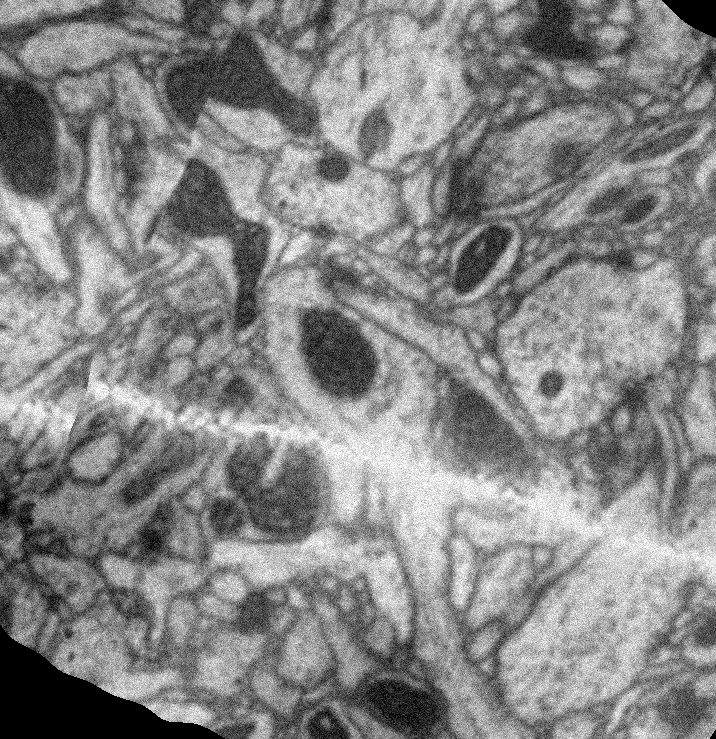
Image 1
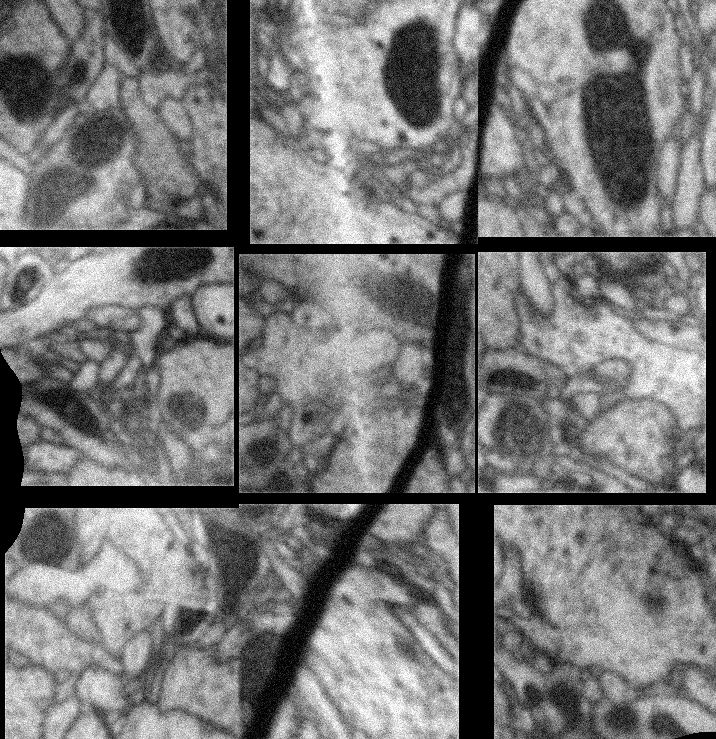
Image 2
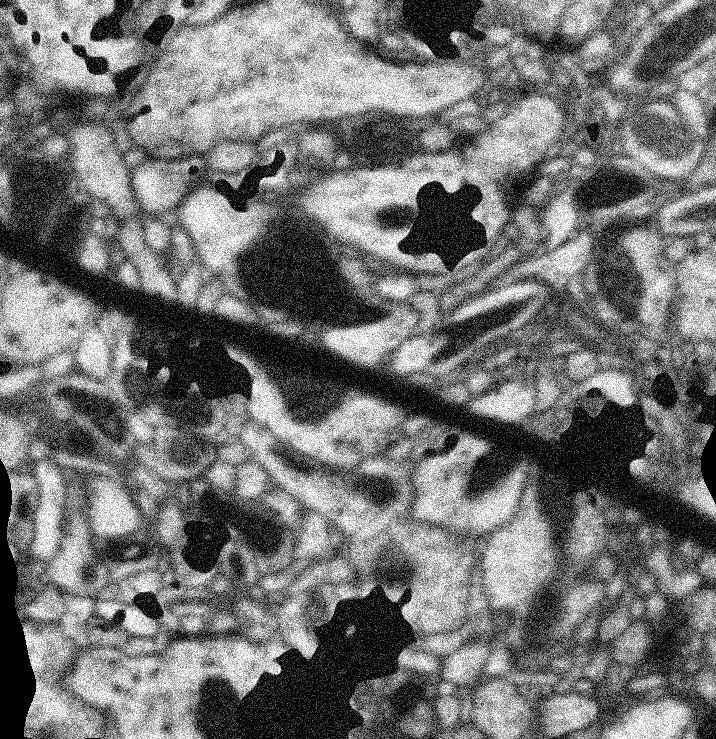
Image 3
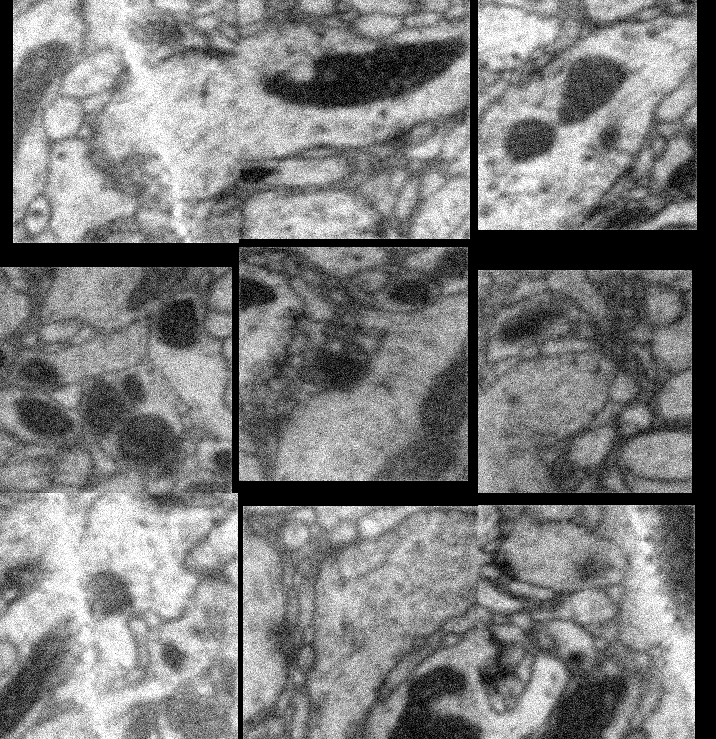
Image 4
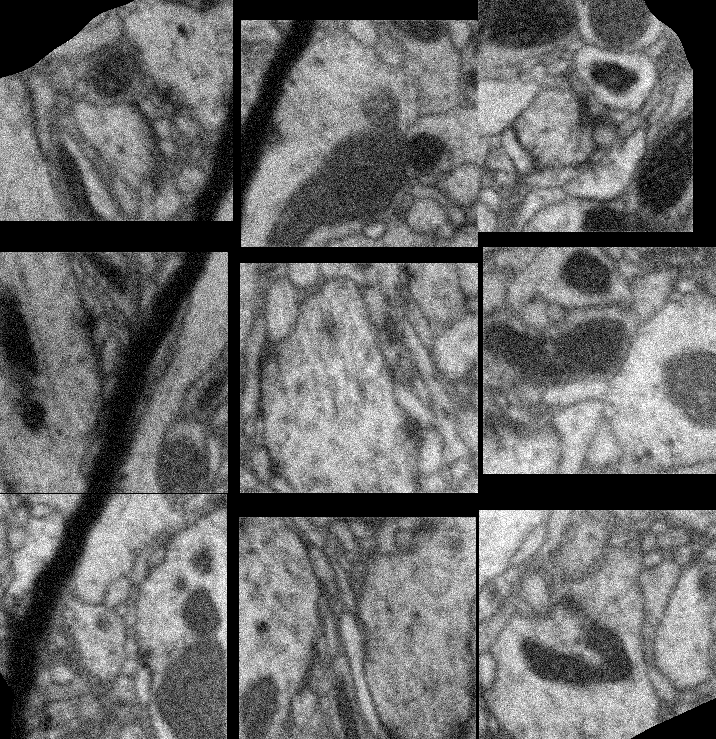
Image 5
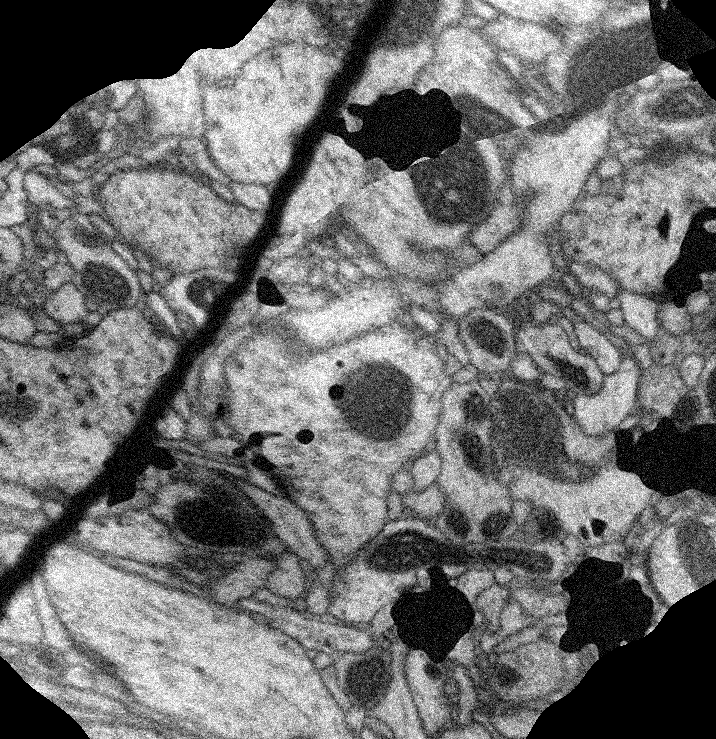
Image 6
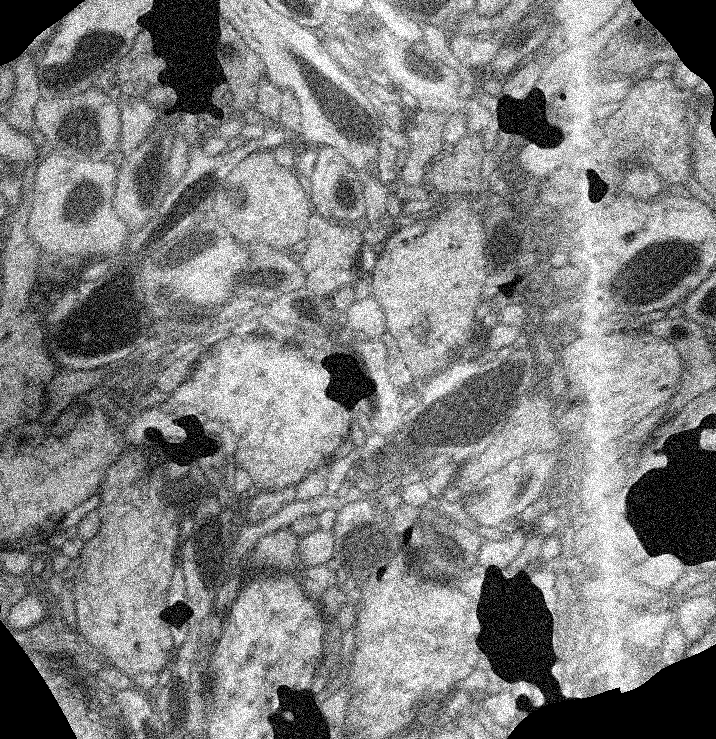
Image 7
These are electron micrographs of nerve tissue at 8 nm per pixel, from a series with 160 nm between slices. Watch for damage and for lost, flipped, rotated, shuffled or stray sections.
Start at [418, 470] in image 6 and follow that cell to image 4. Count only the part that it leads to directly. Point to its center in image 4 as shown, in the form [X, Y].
[61, 121]

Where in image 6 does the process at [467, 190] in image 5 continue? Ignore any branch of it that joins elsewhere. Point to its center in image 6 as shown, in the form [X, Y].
[609, 355]

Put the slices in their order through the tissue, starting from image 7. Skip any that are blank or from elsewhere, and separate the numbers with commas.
7, 2, 4, 5, 6, 1, 3

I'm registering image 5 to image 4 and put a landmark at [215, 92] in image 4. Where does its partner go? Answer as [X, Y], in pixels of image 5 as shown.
[320, 470]

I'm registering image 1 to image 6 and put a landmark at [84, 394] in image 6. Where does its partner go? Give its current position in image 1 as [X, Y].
[616, 296]

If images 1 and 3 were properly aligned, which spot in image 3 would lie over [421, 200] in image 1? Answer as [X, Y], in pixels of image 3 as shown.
[532, 390]

